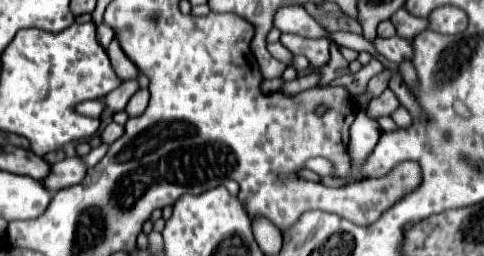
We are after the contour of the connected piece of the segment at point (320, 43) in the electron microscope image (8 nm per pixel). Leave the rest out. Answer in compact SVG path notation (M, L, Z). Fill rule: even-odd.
M281 34L281 44L293 56L305 56L311 70L319 70L329 62L329 38L303 38L297 34Z

